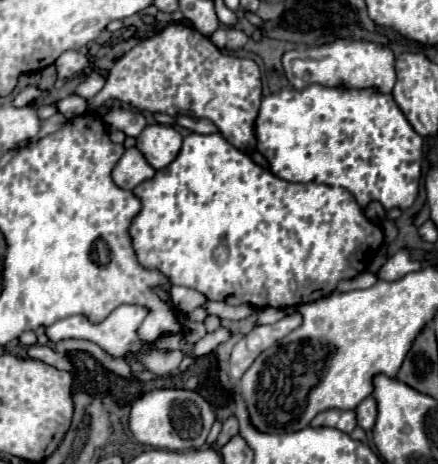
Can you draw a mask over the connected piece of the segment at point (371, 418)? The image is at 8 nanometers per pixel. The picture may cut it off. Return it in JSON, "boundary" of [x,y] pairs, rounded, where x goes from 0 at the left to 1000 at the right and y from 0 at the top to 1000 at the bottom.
{"boundary":[[[852,853],[833,858],[820,875],[815,875],[815,914],[829,922],[829,927],[847,927],[856,918],[856,905],[861,905],[861,866]]]}

